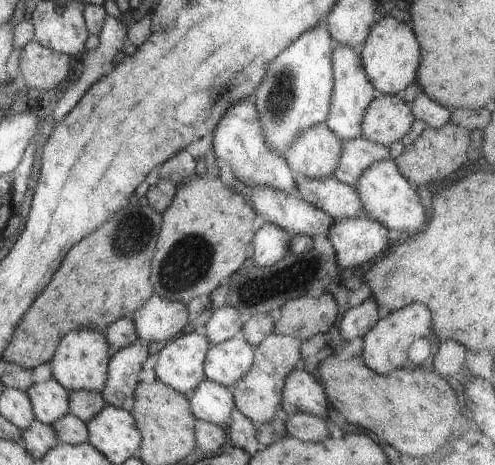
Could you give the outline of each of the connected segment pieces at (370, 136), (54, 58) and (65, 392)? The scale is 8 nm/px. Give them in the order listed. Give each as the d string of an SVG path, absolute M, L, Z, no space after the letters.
M377 94L374 100L366 107L360 126L360 134L370 142L389 147L390 144L398 142L410 130L414 124L415 116L411 109L411 103L407 103L401 95Z
M33 39L21 49L19 67L27 86L52 90L66 80L70 72L70 55L42 46Z
M54 377L40 383L32 383L26 390L35 420L51 425L68 413L69 390Z

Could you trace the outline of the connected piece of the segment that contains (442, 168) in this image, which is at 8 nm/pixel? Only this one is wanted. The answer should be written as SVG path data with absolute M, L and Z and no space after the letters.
M450 121L438 128L426 127L395 159L398 170L415 187L428 185L430 182L436 184L438 180L446 180L446 178L449 180L452 174L468 161L466 152L470 148L470 134L471 131L466 127Z

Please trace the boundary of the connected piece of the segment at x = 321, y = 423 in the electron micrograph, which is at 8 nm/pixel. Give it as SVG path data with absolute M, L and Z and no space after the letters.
M310 413L287 414L285 427L290 437L306 440L306 442L322 442L331 434L326 422L327 418Z

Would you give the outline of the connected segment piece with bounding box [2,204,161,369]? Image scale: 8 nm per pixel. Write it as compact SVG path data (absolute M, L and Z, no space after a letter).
M128 206L122 212L116 212L102 228L94 234L82 238L82 242L74 244L70 252L64 256L62 266L44 288L44 292L36 298L16 327L3 358L9 363L19 364L25 369L34 369L44 362L50 362L56 352L58 343L70 331L89 328L104 333L107 326L122 317L129 317L154 295L151 275L151 258L153 257L160 230L159 212L147 206Z

